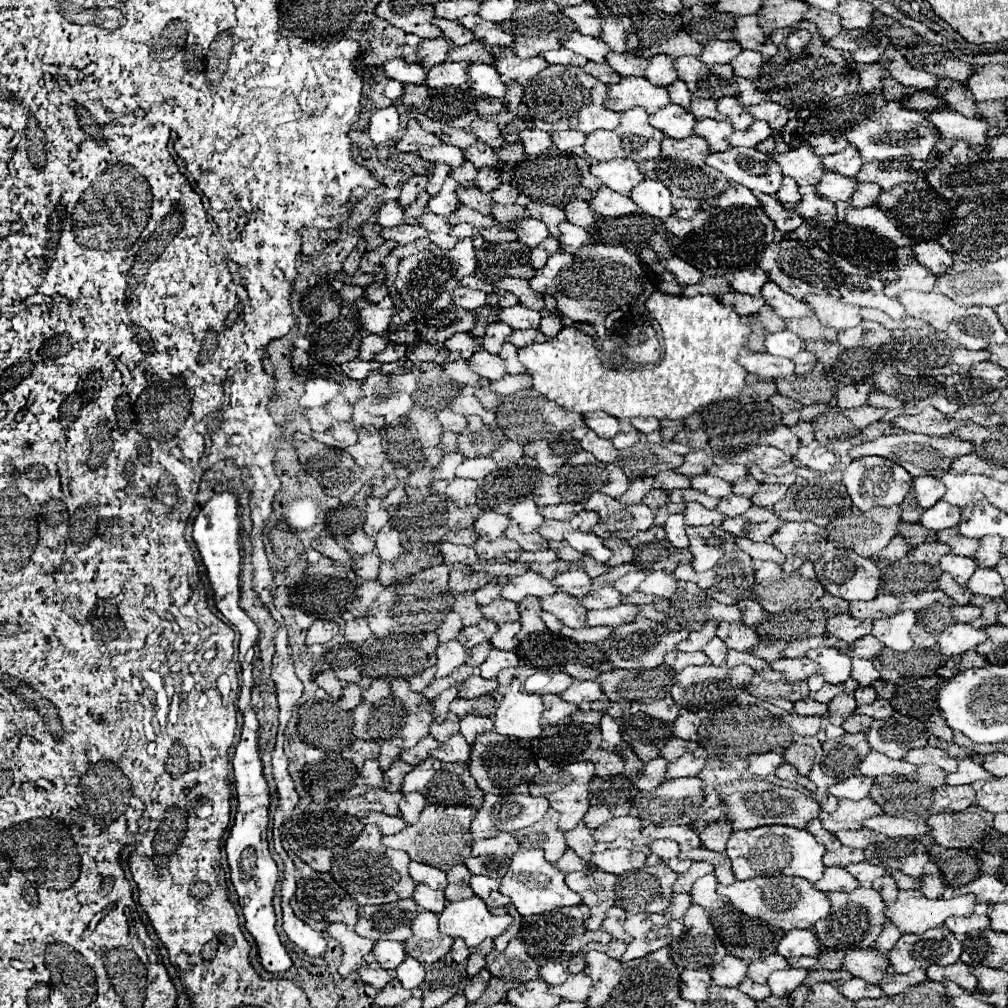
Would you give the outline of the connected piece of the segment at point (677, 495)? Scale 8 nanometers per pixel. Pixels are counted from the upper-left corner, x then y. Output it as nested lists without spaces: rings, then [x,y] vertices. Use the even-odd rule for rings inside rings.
[[[674,489],[668,493],[668,499],[672,503],[688,503],[688,501],[696,501],[708,509],[714,509],[718,505],[718,499],[712,499],[704,493],[698,493],[696,489]]]

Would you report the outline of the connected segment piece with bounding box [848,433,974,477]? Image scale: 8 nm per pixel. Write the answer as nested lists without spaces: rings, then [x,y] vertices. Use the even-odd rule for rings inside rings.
[[[900,433],[900,435],[886,435],[886,437],[876,437],[872,441],[864,441],[856,447],[852,447],[848,451],[848,455],[852,459],[866,457],[866,455],[878,455],[878,457],[886,457],[886,459],[902,465],[912,477],[918,477],[918,475],[942,477],[942,473],[948,471],[952,459],[966,455],[970,451],[974,451],[974,447],[968,441],[960,441],[960,439],[952,439],[952,437],[928,437],[928,435],[920,435],[920,433]]]

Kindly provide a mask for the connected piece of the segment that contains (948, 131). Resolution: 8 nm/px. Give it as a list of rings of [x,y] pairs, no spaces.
[[[948,107],[936,109],[932,113],[924,115],[932,127],[938,131],[942,139],[962,139],[966,141],[974,151],[982,151],[986,147],[986,129],[984,119],[976,117],[964,117]]]

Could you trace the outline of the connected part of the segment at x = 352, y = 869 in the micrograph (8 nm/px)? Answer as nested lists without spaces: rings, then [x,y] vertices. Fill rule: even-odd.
[[[364,827],[366,833],[362,831],[348,847],[340,851],[340,855],[334,855],[332,859],[332,877],[334,881],[358,903],[358,905],[382,905],[382,903],[392,903],[398,899],[408,899],[412,897],[412,891],[416,883],[408,875],[408,855],[402,851],[390,851],[386,849],[380,839],[378,827]]]

